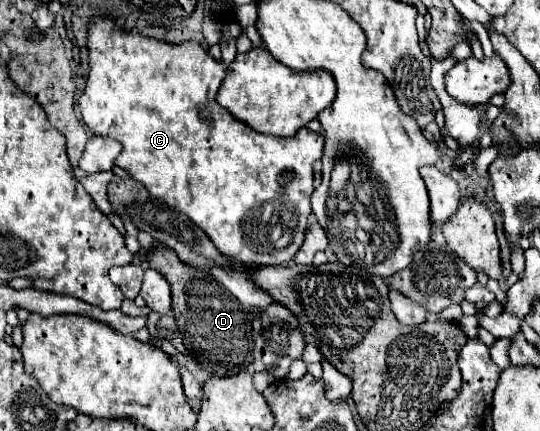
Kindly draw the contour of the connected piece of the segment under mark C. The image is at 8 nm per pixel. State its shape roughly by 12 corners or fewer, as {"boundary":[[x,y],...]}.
{"boundary":[[90,23],[78,103],[224,257],[304,243],[324,133],[216,103],[226,65]]}

